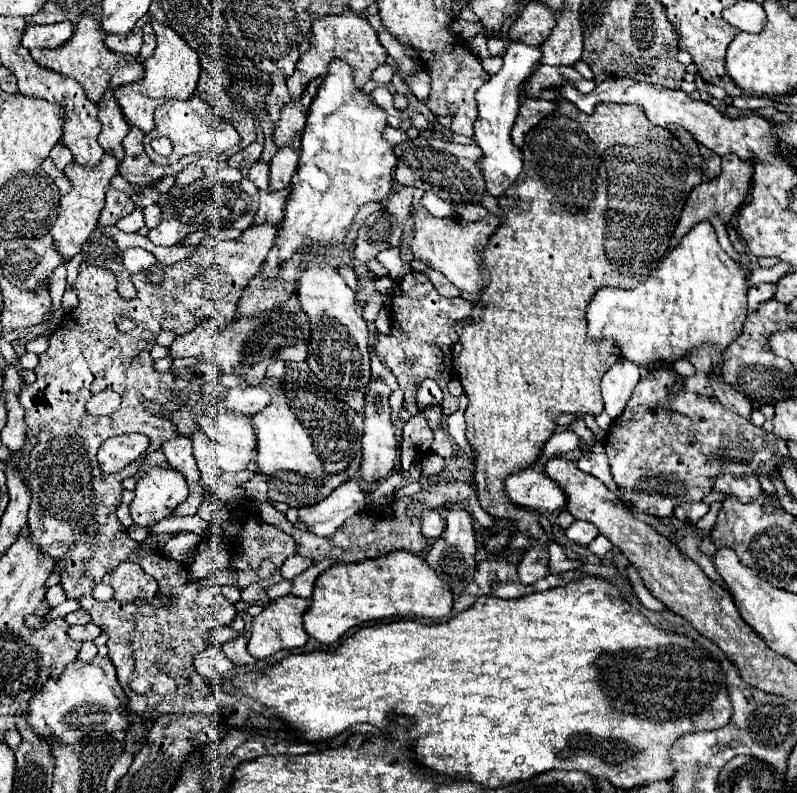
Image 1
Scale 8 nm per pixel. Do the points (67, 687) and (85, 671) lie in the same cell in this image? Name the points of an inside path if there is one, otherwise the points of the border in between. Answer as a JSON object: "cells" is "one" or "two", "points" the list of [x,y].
{"cells":"one","points":[[79,680]]}

